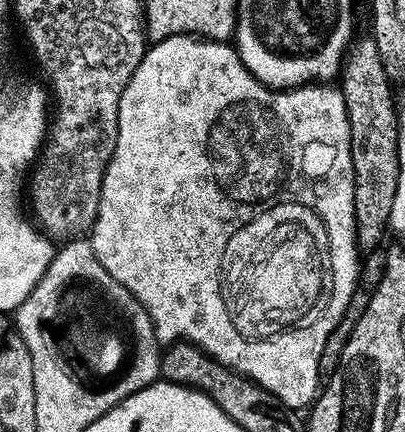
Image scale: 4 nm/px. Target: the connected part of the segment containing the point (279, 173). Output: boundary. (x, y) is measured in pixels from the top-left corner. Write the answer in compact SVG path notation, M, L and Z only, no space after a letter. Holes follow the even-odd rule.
M195 35L169 37L164 41L154 42L148 48L137 71L133 71L133 79L129 79L121 95L117 147L113 147L113 155L103 176L99 210L95 224L89 230L89 240L102 267L105 267L117 282L123 284L143 304L155 327L159 343L170 343L180 339L191 341L223 366L237 370L239 374L256 382L263 390L269 391L288 409L298 411L301 407L308 408L318 394L321 385L319 359L333 329L340 323L353 297L359 275L361 255L355 242L354 186L351 128L342 88L331 83L308 83L297 85L294 89L273 89L260 83L243 66L243 60L230 44L222 40L200 39ZM295 221L301 221L303 227L305 223L309 223L311 227L313 223L319 221L319 225L327 229L327 277L331 277L331 285L323 281L323 289L315 293L315 301L311 301L311 305L307 305L307 309L303 309L299 317L291 317L291 321L267 321L267 325L263 325L263 311L259 309L261 307L267 309L265 303L269 301L269 297L277 299L279 295L291 291L289 259L293 251L287 239L295 233Z

